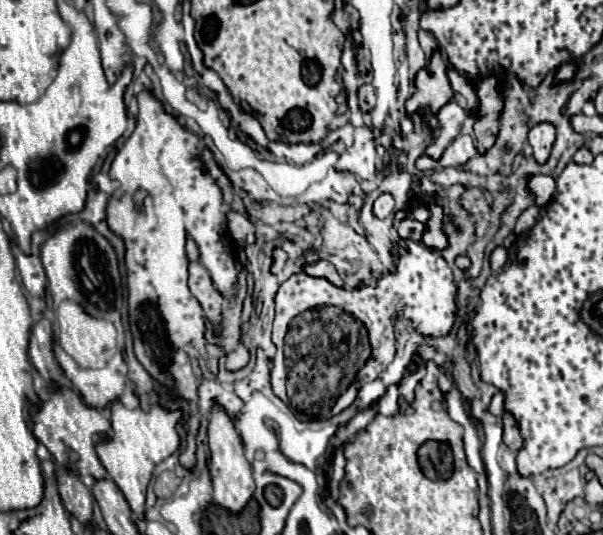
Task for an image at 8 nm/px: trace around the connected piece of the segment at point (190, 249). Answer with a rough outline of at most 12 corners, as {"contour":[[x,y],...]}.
{"contour":[[193,238],[185,244],[189,258],[189,288],[221,332],[223,294],[201,266]]}

